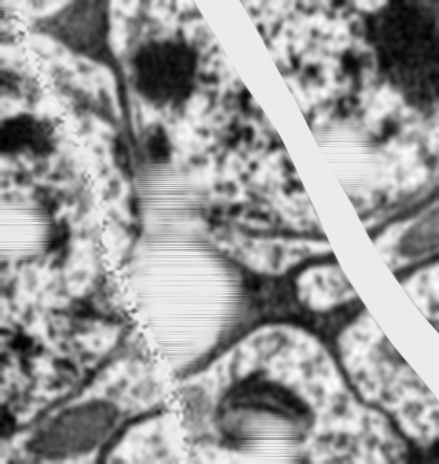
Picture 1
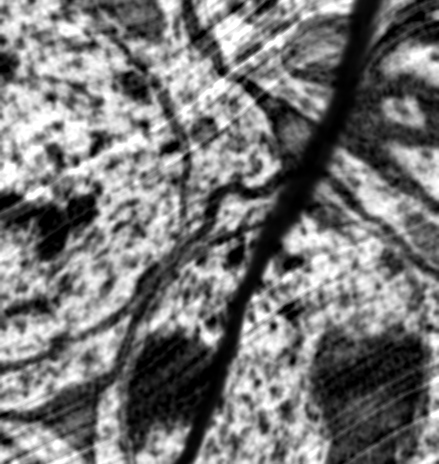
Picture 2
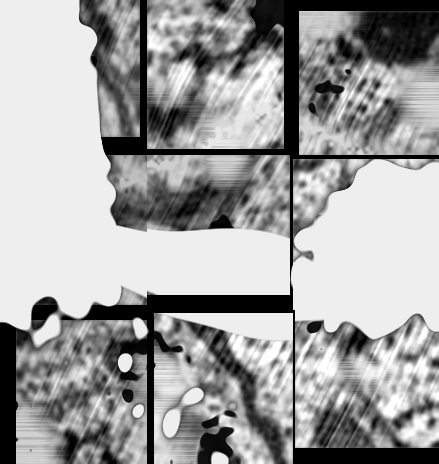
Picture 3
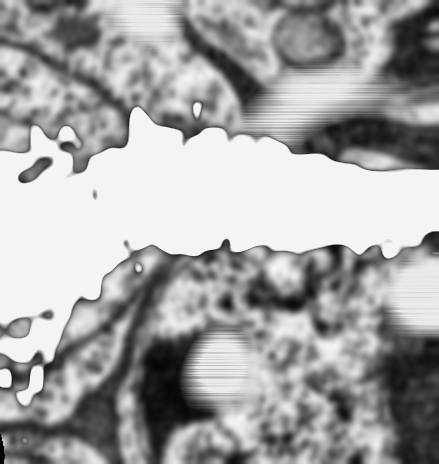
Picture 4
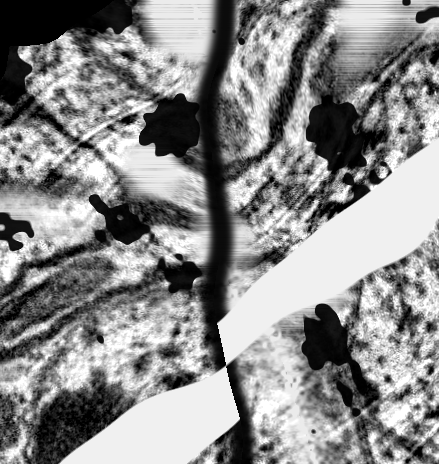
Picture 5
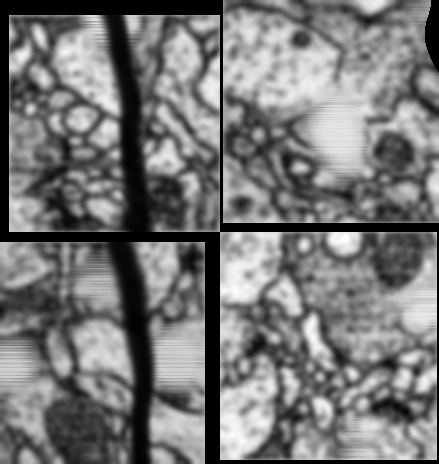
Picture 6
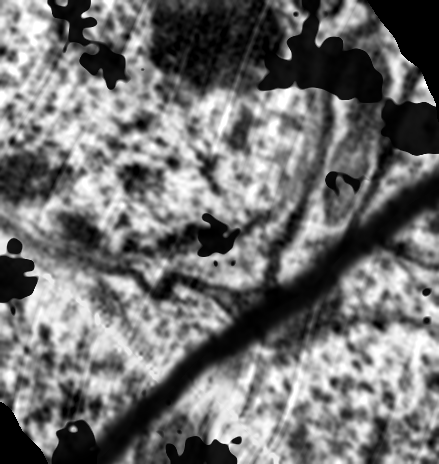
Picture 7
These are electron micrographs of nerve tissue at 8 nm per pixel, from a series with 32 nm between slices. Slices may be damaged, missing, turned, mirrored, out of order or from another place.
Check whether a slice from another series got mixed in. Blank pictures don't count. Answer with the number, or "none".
6

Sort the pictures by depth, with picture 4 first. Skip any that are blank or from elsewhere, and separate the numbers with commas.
4, 3, 2, 5, 1, 7

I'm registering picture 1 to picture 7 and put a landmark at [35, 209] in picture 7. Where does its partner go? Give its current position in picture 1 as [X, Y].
[150, 105]

